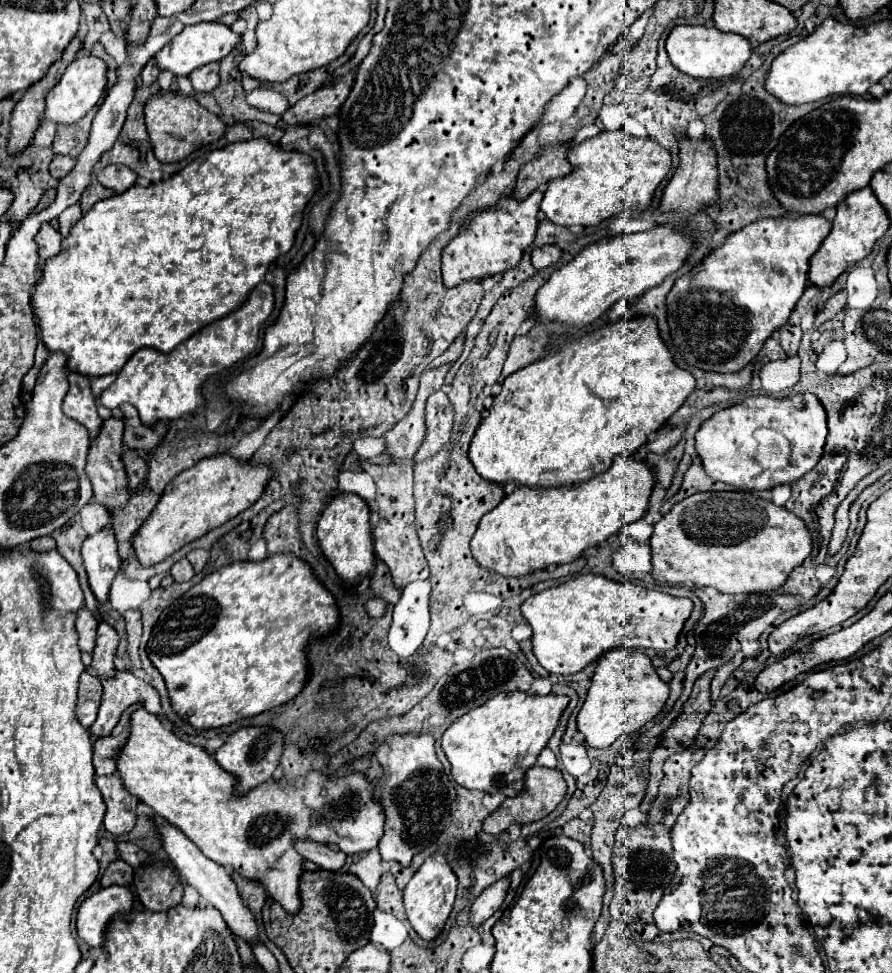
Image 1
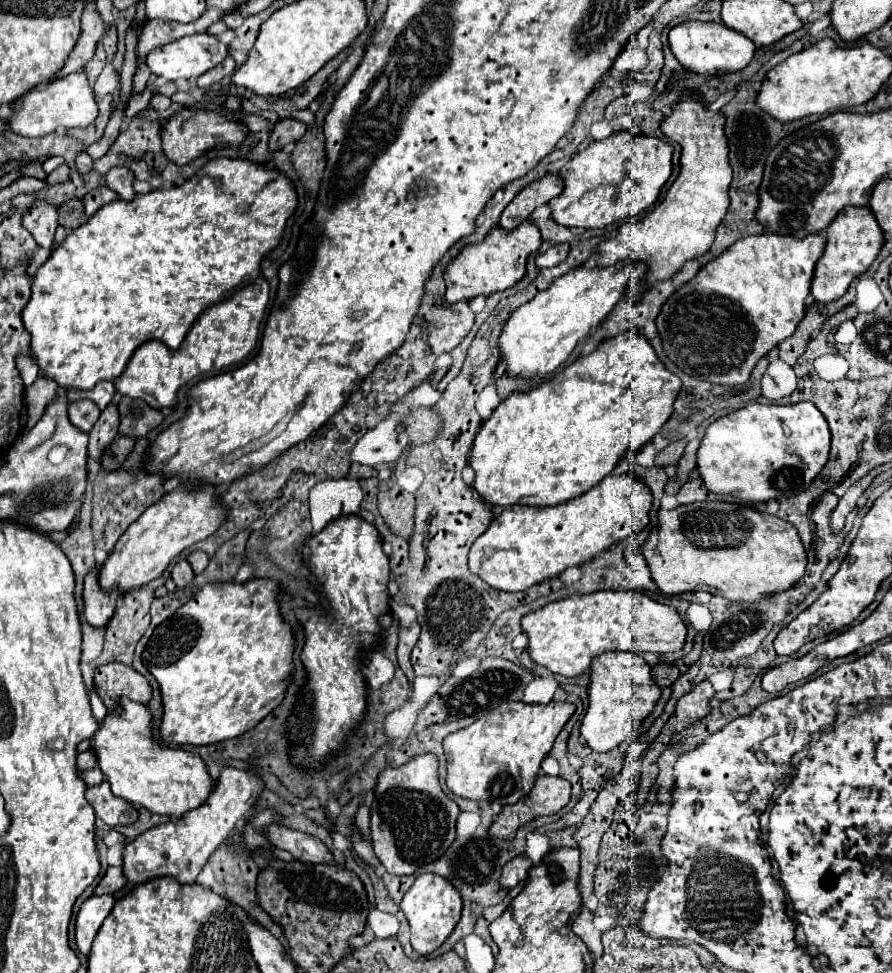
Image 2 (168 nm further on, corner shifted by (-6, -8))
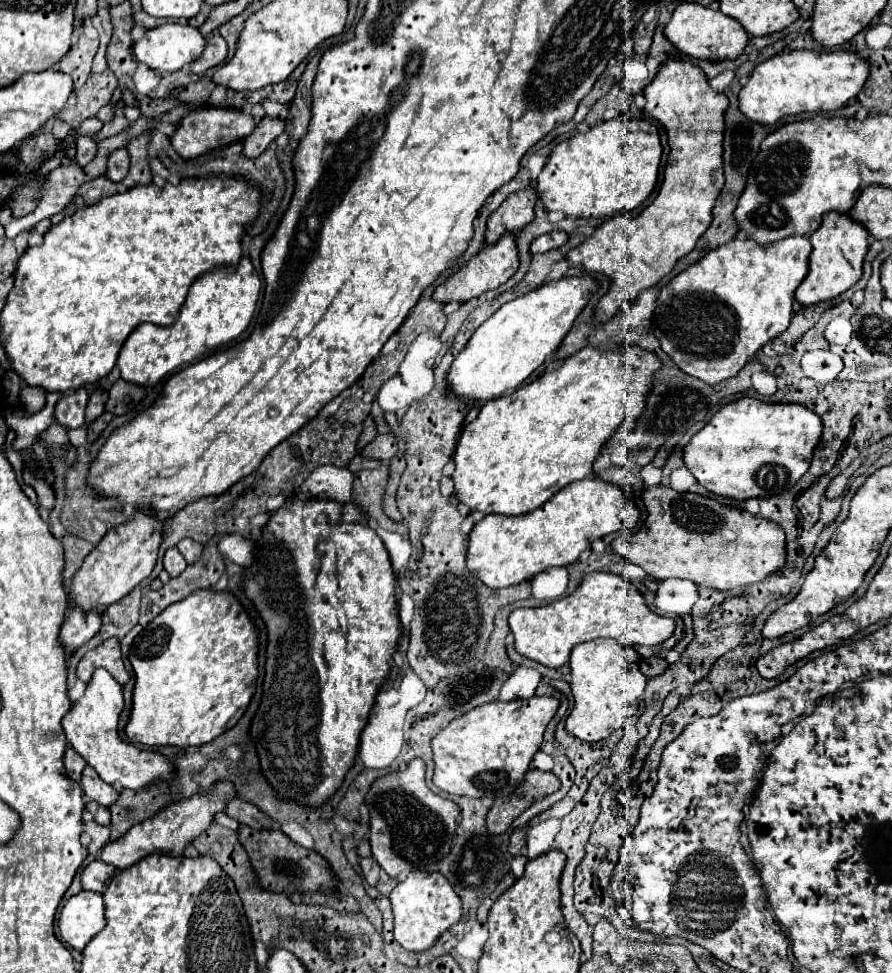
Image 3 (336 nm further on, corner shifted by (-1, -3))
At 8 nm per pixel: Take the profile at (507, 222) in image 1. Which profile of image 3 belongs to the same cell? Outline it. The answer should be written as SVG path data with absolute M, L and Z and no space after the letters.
M505 235L501 237L495 245L487 245L483 247L465 267L461 267L453 277L449 277L441 287L435 289L433 299L439 303L451 303L451 301L469 301L473 297L479 297L485 291L497 289L499 285L503 285L519 267L519 255L517 255L517 245L515 245L515 237L513 235Z

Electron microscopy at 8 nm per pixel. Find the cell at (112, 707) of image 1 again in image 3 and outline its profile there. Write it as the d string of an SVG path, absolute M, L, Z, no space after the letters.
M107 639L101 645L97 645L95 649L87 651L77 665L77 677L87 683L97 667L107 669L121 685L125 685L129 681L129 673L123 665L117 639Z

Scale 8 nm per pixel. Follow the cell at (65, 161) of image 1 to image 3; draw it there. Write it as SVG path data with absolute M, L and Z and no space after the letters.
M81 136L77 139L77 155L75 155L75 161L85 167L89 163L89 159L93 159L97 153L97 143L91 136Z

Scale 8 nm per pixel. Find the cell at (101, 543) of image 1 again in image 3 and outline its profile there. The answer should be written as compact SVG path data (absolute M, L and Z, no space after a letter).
M71 609L69 617L65 617L59 631L59 641L65 647L65 653L75 653L99 631L99 627L101 627L99 611L83 613L81 609Z

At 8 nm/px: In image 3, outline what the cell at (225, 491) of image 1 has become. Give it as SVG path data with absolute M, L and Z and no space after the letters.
M135 513L135 519L111 529L101 543L83 559L81 567L73 575L69 587L69 601L83 613L93 609L105 609L123 599L133 587L151 575L157 561L157 547L161 545L161 521L155 515Z

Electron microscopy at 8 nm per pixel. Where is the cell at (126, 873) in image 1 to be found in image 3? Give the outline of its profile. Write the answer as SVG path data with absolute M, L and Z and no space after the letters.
M91 861L83 873L81 873L81 883L83 883L83 889L87 891L95 891L95 893L103 893L105 891L105 885L109 881L109 877L115 873L113 867L109 867L107 863L101 863L101 861Z

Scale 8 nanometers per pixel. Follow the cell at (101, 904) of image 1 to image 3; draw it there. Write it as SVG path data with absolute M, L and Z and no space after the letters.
M79 891L69 897L59 915L59 935L73 949L81 951L97 931L105 927L103 899L93 891Z

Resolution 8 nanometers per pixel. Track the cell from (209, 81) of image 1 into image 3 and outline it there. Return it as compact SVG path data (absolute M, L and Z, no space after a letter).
M217 33L217 35L213 35L213 37L207 39L207 45L205 45L201 57L191 63L191 71L193 73L205 73L205 71L221 65L225 61L225 57L227 57L227 43Z

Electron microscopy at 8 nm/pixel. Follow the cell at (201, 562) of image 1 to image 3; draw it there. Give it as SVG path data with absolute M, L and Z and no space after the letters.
M181 539L181 541L177 543L177 549L179 549L181 555L185 557L185 561L191 565L191 563L195 563L195 561L201 557L203 545L197 543L197 541L193 541L193 539Z

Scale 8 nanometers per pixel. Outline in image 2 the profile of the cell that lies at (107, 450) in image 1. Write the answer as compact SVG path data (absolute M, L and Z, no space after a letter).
M110 404L102 412L102 416L94 424L94 428L90 430L90 442L88 442L88 456L90 458L94 458L96 462L102 462L104 452L110 448L110 444L118 436L118 424L120 424L120 414L118 414L116 406Z

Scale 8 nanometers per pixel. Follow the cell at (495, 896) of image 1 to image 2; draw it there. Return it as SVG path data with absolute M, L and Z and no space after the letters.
M516 856L512 858L500 876L500 888L502 890L512 890L518 882L522 882L524 878L528 878L528 870L530 870L532 862L526 856Z

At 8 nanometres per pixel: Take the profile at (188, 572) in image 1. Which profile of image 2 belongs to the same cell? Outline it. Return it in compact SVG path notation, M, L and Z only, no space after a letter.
M180 560L176 566L174 566L174 570L172 570L172 580L176 582L176 586L182 590L182 588L186 588L192 580L194 580L194 572L192 572L192 568L190 568L190 564L186 562L186 560Z

